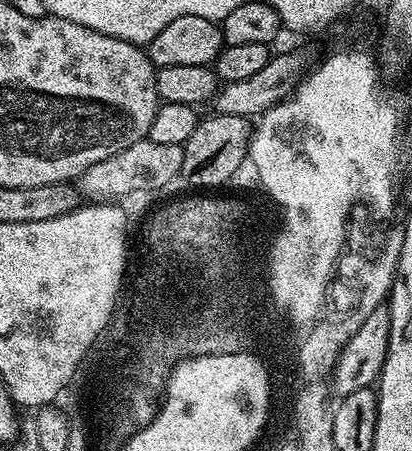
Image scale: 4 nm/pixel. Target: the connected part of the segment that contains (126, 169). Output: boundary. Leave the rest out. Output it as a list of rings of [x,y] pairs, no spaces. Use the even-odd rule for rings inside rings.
[[[148,137],[140,142],[130,144],[130,148],[122,148],[122,152],[114,152],[114,156],[106,156],[106,160],[98,160],[98,164],[90,164],[86,172],[78,179],[78,189],[88,200],[120,200],[123,194],[136,194],[139,190],[160,190],[171,184],[175,178],[181,177],[183,146],[178,144],[156,144]]]

